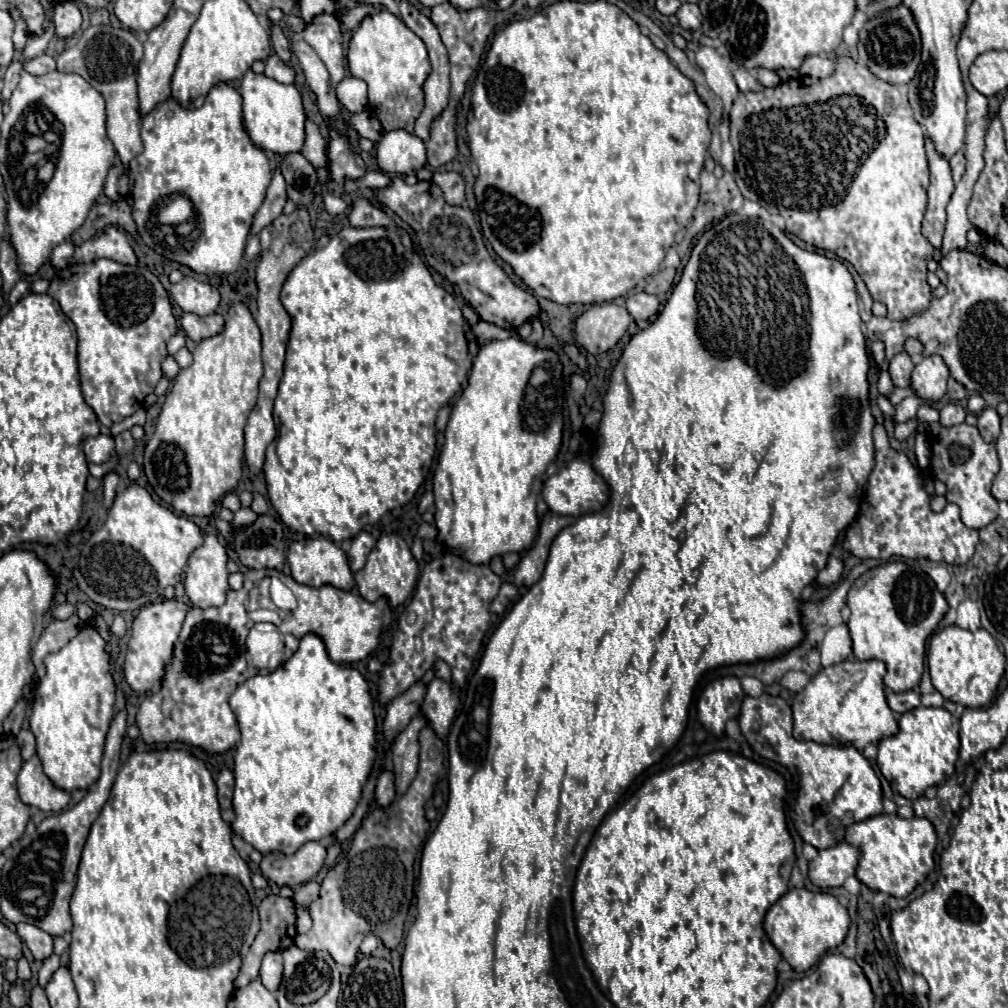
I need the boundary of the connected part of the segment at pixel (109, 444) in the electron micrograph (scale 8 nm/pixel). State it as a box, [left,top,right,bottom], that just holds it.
[84,435,114,465]

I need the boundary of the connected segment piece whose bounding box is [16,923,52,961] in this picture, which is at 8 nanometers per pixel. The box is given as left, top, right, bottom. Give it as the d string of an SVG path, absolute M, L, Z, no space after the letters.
M18 923L16 929L36 959L42 961L44 957L52 955L52 937L48 933L44 933L36 925L28 925L28 923Z

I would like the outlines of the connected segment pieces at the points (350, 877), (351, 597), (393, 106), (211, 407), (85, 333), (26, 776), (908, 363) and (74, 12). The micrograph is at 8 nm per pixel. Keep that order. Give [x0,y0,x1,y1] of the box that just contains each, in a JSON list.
[[296,725,444,967],[280,575,392,663],[348,9,430,133],[144,303,262,517],[48,259,178,427],[18,755,70,811],[890,353,914,387],[54,1,82,39]]

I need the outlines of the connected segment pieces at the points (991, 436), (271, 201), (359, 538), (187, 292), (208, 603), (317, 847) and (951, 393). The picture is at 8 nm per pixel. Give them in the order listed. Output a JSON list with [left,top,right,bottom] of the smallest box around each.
[[978,407,1000,443],[252,169,288,233],[348,531,376,573],[170,277,220,315],[184,535,230,609],[260,843,326,887],[948,377,966,401]]

